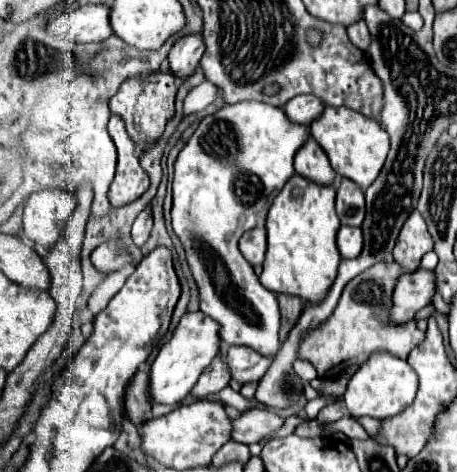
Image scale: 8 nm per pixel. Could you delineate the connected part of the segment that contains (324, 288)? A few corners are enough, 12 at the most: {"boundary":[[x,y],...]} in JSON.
{"boundary":[[298,174],[266,216],[262,286],[324,298],[340,264],[334,186]]}

